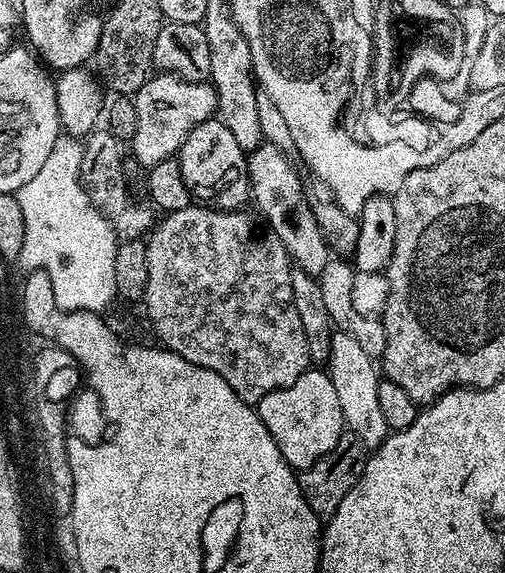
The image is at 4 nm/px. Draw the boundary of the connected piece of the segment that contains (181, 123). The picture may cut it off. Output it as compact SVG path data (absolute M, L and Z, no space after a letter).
M165 72L147 78L132 99L136 108L136 132L128 146L134 149L131 150L133 158L145 168L160 164L160 160L165 158L175 157L188 132L192 132L196 124L215 117L218 109L218 97L209 81L185 82L178 75Z

